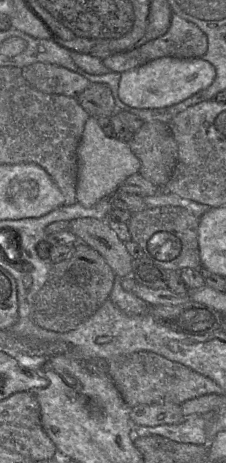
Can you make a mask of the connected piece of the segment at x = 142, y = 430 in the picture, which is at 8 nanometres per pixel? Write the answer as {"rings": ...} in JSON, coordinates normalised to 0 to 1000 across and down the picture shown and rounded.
{"rings":[[[850,894],[788,916],[611,920],[597,933],[615,944],[699,940],[792,957],[920,961],[912,914],[912,898]]]}

